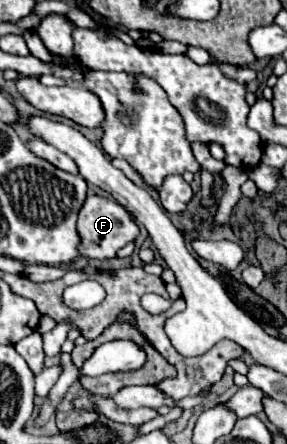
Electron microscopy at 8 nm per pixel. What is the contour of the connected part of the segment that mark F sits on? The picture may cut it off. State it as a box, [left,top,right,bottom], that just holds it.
[76,195,138,259]

